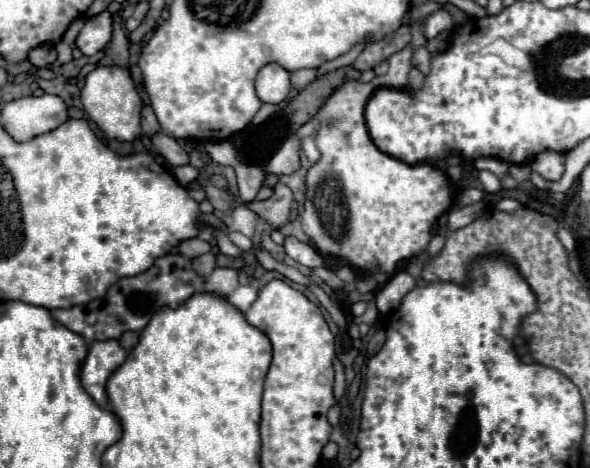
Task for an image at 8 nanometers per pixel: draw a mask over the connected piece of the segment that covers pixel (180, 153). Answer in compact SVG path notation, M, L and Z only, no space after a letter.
M158 133L156 137L152 137L152 143L160 151L160 155L168 161L170 167L182 167L182 165L190 163L190 155L178 145L176 139L172 139L164 133Z

